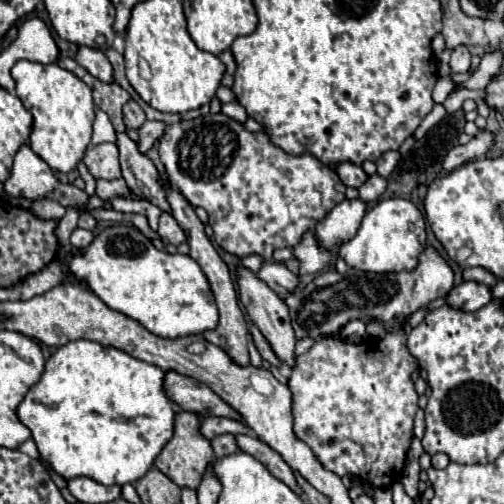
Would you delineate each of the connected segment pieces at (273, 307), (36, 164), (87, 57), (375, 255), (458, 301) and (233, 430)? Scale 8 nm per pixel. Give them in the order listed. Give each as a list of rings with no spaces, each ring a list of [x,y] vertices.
[[[237,266],[237,284],[239,284],[239,300],[243,302],[249,318],[259,326],[259,330],[263,332],[263,336],[269,340],[271,348],[275,350],[275,354],[281,358],[281,362],[293,366],[295,356],[293,356],[293,348],[295,348],[295,334],[291,328],[291,320],[289,320],[289,310],[287,304],[249,268],[245,266]]]
[[[23,146],[17,154],[15,154],[15,162],[13,162],[13,170],[11,170],[11,176],[9,180],[3,184],[3,192],[5,196],[9,198],[27,198],[27,200],[43,200],[43,198],[51,198],[51,200],[57,200],[61,206],[65,208],[77,208],[77,206],[83,206],[89,202],[89,194],[85,190],[79,190],[77,186],[73,184],[61,184],[53,170],[29,148],[29,146]]]
[[[81,46],[77,52],[77,64],[87,68],[95,78],[99,78],[101,82],[115,82],[113,78],[113,66],[109,64],[109,60],[105,58],[105,54],[97,48],[85,48]]]
[[[403,198],[377,202],[363,218],[357,236],[337,248],[337,254],[351,266],[363,272],[411,272],[419,264],[419,254],[427,244],[425,218],[419,208]]]
[[[463,282],[459,286],[453,286],[447,296],[445,296],[447,304],[451,308],[459,308],[465,312],[473,312],[479,310],[481,306],[491,302],[491,290],[485,284],[477,284],[477,282]]]
[[[209,416],[209,418],[201,420],[199,432],[207,440],[211,440],[213,436],[219,436],[219,434],[249,434],[249,428],[243,422],[237,422],[237,420]]]

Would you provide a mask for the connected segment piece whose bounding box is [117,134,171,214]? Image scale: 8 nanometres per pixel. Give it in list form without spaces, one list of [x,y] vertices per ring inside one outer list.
[[[117,134],[117,146],[119,146],[119,162],[123,178],[129,190],[139,198],[153,202],[163,212],[171,214],[171,206],[165,196],[165,186],[153,162],[139,152],[137,144],[127,134]]]

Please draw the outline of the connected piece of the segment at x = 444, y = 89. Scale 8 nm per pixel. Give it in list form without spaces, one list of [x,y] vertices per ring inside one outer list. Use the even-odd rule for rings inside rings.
[[[449,50],[441,52],[439,54],[439,78],[437,78],[437,84],[433,88],[433,102],[435,104],[441,104],[449,92],[455,88],[455,82],[451,80],[451,68],[449,68]]]

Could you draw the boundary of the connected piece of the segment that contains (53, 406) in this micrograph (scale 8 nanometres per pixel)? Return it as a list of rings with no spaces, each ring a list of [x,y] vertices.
[[[75,340],[75,342],[69,342],[61,348],[57,348],[57,352],[47,360],[45,364],[45,372],[41,376],[41,380],[31,386],[31,390],[27,392],[27,396],[23,398],[23,402],[19,404],[17,408],[17,416],[19,420],[31,430],[33,434],[33,440],[37,442],[37,448],[39,448],[39,456],[41,460],[49,462],[51,468],[61,474],[65,480],[69,478],[79,478],[79,476],[87,476],[87,478],[93,478],[105,486],[109,484],[129,484],[129,482],[137,482],[141,476],[147,474],[147,470],[153,466],[157,454],[163,450],[163,446],[171,440],[173,436],[173,418],[175,418],[175,404],[167,398],[165,394],[165,388],[163,388],[163,380],[165,380],[165,372],[153,364],[147,364],[143,360],[137,360],[133,356],[129,356],[127,352],[123,350],[117,350],[117,348],[103,348],[101,344],[97,342],[91,342],[91,340]]]

